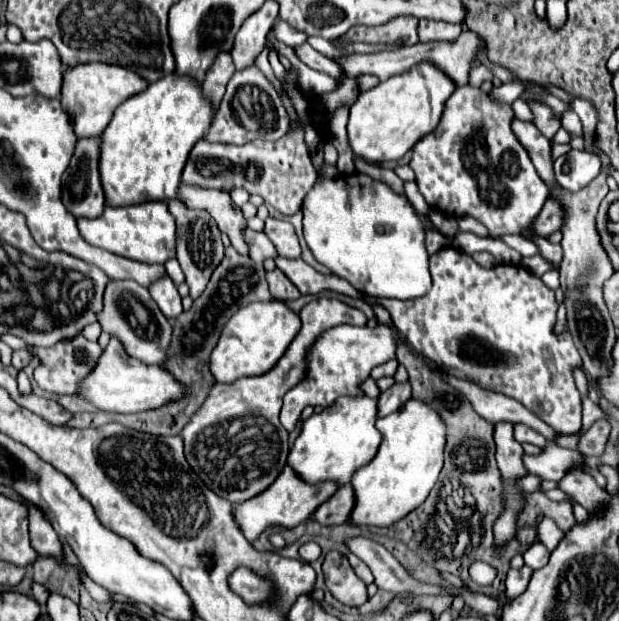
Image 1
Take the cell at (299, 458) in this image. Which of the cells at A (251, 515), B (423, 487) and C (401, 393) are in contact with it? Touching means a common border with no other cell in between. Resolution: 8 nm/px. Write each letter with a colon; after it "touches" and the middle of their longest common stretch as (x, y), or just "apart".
A: touches (309, 482)
B: touches (375, 454)
C: touches (376, 408)

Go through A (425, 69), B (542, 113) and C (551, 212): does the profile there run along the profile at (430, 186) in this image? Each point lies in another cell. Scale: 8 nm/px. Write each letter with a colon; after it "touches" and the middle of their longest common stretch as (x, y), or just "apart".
A: touches (438, 121)
B: apart
C: touches (535, 216)

